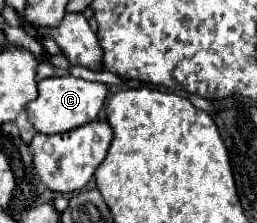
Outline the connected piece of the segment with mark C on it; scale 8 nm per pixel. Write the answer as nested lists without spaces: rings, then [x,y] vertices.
[[[73,75],[47,77],[47,79],[39,81],[39,97],[27,105],[27,115],[29,115],[31,125],[39,133],[55,135],[55,133],[71,131],[75,127],[95,121],[105,103],[105,97],[107,97],[105,83],[85,81],[85,79],[79,79]]]

